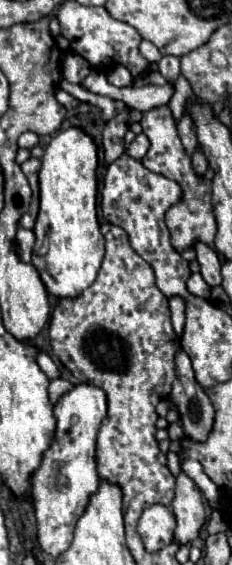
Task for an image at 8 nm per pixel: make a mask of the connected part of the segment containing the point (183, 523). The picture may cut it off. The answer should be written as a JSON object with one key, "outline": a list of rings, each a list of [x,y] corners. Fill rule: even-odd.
{"outline":[[[184,473],[176,477],[176,497],[170,507],[178,521],[174,531],[174,543],[186,545],[194,541],[206,521],[206,509],[202,501],[202,491]]]}

